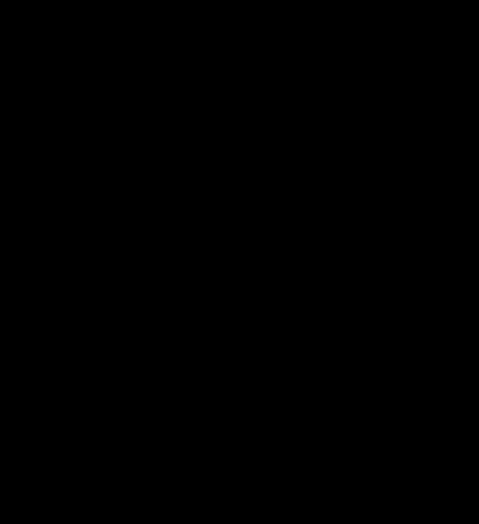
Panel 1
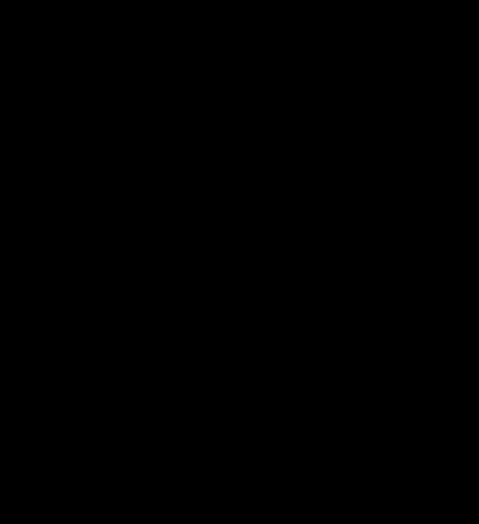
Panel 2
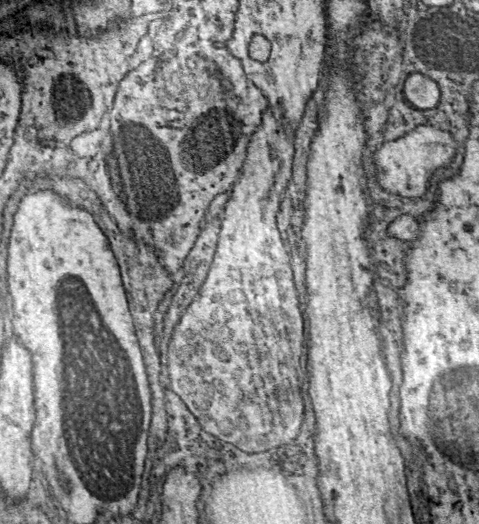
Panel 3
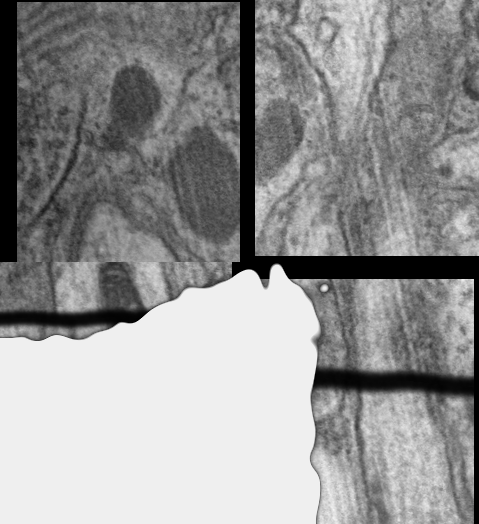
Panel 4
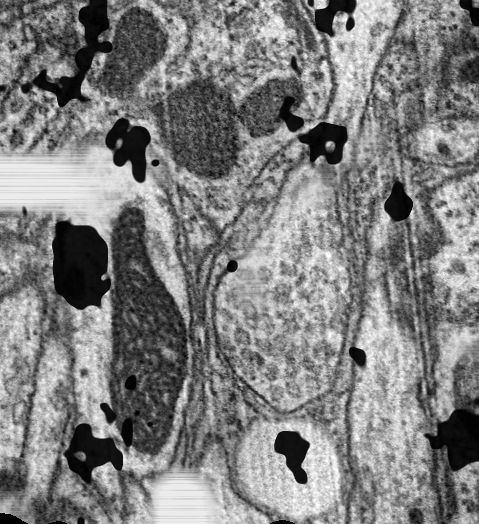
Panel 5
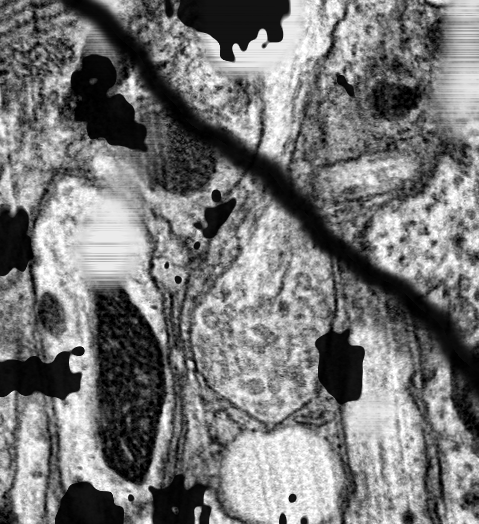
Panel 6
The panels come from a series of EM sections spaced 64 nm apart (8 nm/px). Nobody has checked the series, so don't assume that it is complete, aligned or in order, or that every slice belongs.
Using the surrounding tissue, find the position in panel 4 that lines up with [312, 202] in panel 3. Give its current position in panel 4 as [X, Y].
[375, 199]

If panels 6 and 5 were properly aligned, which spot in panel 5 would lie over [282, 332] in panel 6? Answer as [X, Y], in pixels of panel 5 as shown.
[303, 320]

